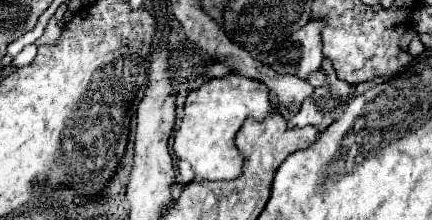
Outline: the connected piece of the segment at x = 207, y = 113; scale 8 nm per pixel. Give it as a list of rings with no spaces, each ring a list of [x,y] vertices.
[[[236,74],[214,78],[188,94],[184,104],[184,118],[174,136],[174,154],[180,160],[186,160],[198,178],[236,180],[236,176],[242,174],[244,158],[236,148],[234,138],[246,118],[264,122],[268,114],[270,100],[266,84]]]

